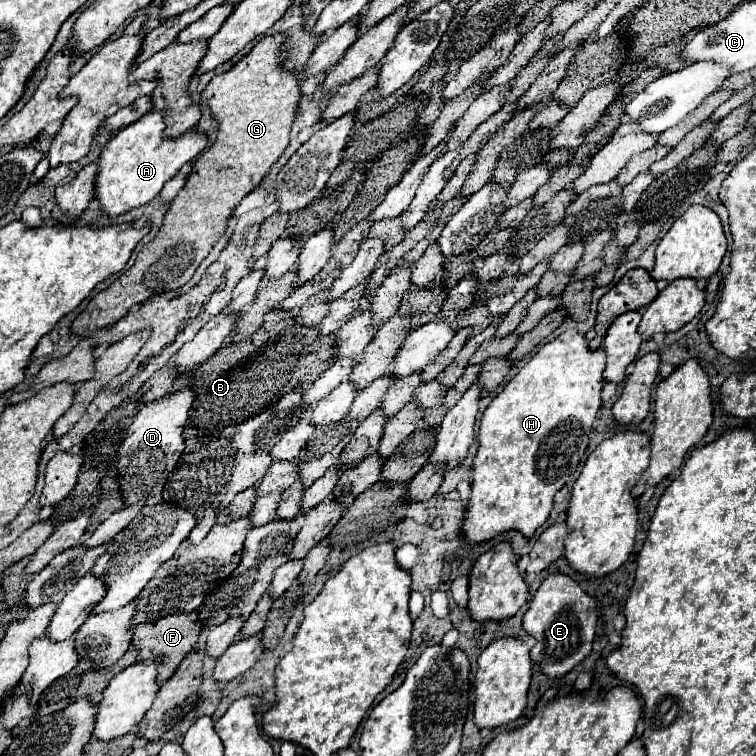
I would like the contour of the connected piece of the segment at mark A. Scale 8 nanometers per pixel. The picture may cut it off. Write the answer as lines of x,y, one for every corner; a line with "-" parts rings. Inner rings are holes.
149,111
139,121
123,127
103,149
99,159
99,175
95,183
95,195
99,209
109,217
117,217
129,209
147,205
159,195
163,185
179,171
181,165
193,161
203,149
207,149
207,135
197,129
187,131
175,139
163,135
165,121
161,111

